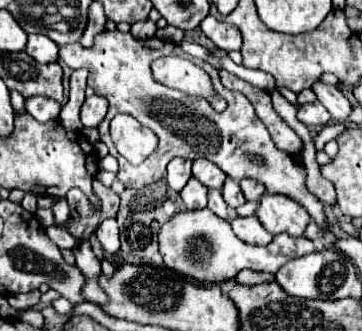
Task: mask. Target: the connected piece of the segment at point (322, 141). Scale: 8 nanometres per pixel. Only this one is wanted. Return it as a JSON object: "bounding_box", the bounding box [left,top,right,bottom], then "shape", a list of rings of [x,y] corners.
{"bounding_box":[314,123,346,151],"shape":[[[330,123],[330,125],[326,125],[326,127],[316,135],[316,139],[314,139],[316,149],[318,149],[318,151],[322,151],[322,147],[324,147],[328,141],[336,139],[344,129],[346,129],[346,127],[344,127],[342,123]]]}

